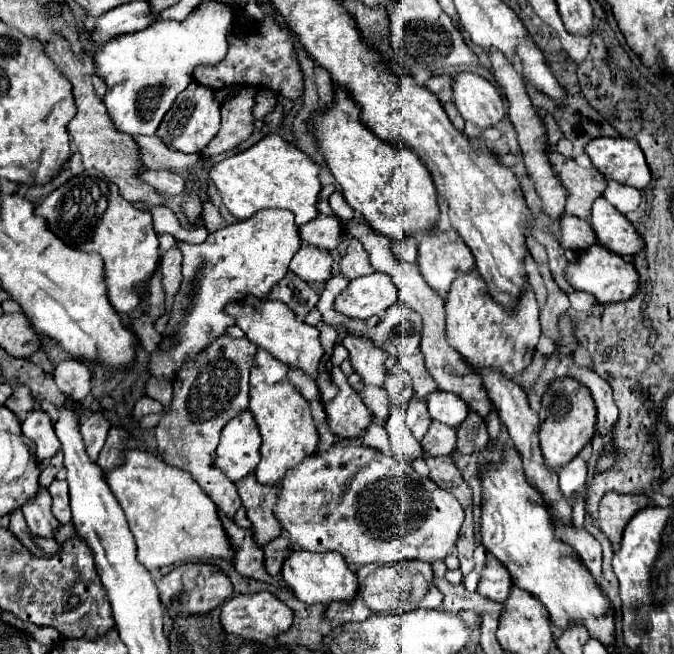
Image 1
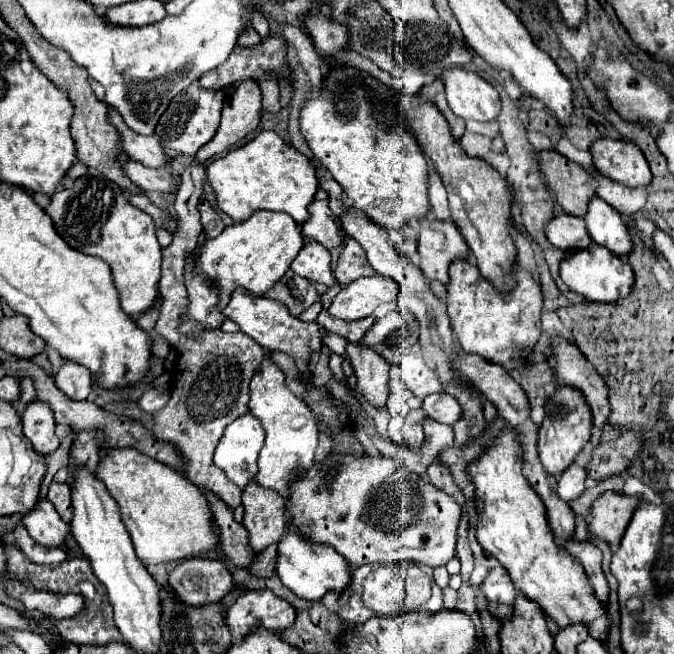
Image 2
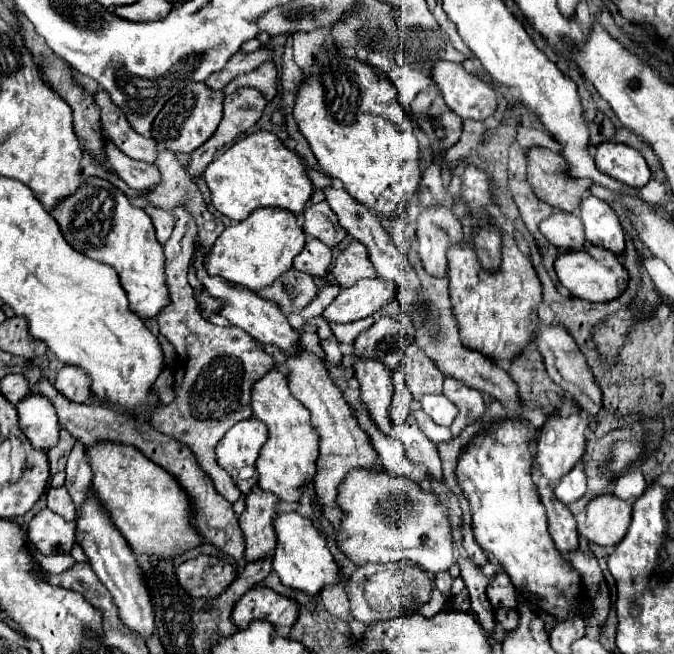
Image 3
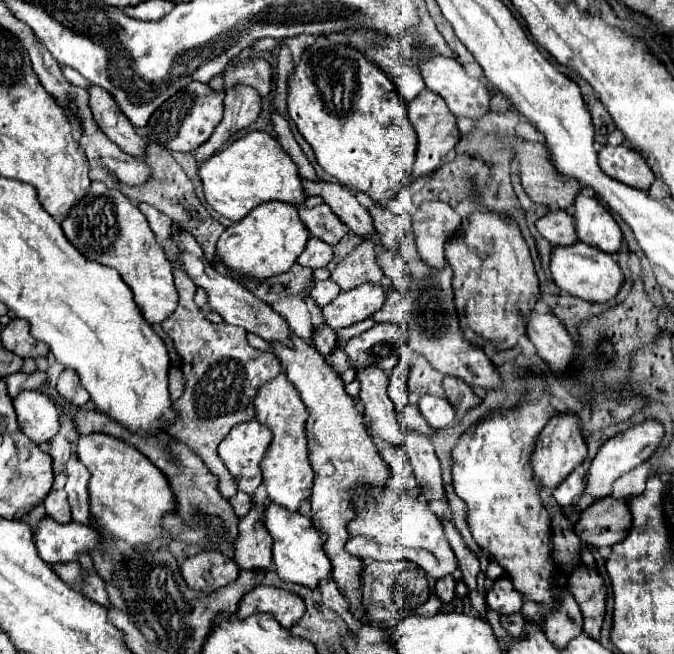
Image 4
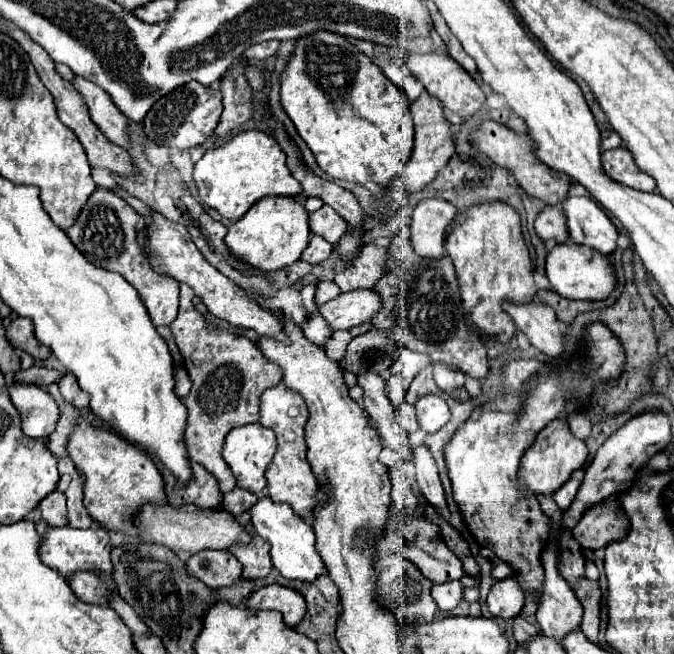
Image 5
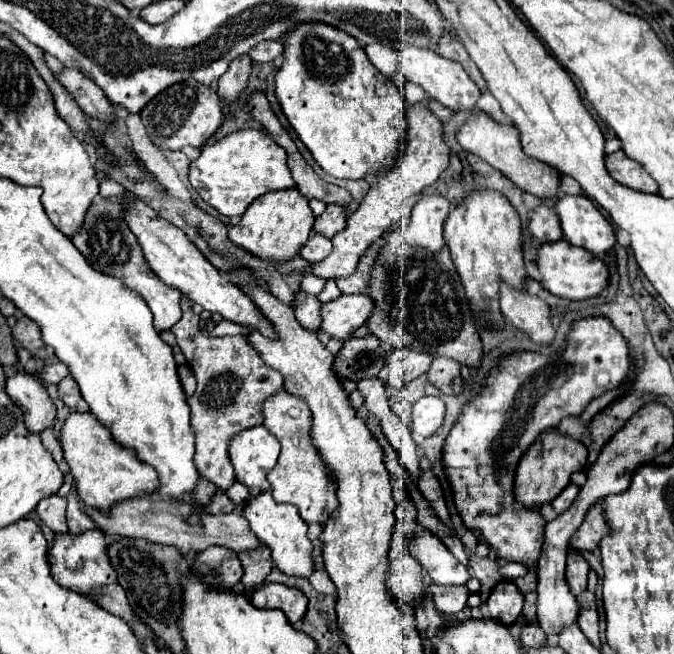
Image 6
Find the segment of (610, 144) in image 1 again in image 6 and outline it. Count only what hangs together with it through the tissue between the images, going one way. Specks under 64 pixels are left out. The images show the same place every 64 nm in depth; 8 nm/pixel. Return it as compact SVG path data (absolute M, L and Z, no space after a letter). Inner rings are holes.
M622 150L608 154L606 156L606 168L614 180L620 184L640 190L640 192L650 192L658 194L658 184L652 180L652 176L644 170L644 166L632 158L628 158Z

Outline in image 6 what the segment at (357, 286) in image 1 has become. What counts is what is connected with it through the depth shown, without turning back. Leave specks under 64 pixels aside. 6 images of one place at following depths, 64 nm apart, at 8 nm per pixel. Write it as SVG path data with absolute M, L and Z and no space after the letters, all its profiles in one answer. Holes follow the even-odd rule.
M342 294L340 298L322 304L320 330L330 338L348 338L354 330L358 330L372 312L372 300L364 294Z

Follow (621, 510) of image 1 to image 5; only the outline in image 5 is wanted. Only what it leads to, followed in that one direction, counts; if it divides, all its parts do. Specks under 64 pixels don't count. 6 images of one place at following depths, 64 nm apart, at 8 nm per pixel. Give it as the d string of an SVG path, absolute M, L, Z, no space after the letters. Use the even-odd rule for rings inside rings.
M614 498L596 504L584 512L580 524L572 530L574 540L586 550L604 548L612 540L620 540L628 530L628 520L622 516Z

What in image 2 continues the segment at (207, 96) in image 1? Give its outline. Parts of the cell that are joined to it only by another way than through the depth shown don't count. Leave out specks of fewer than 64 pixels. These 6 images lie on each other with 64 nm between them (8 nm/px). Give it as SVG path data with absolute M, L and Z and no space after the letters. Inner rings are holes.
M192 82L186 90L182 90L180 94L176 94L172 98L166 112L160 116L154 134L160 138L160 142L166 150L194 156L198 152L198 148L204 146L216 134L218 124L220 124L222 104L224 104L222 90L208 90L208 88L202 88L198 82Z

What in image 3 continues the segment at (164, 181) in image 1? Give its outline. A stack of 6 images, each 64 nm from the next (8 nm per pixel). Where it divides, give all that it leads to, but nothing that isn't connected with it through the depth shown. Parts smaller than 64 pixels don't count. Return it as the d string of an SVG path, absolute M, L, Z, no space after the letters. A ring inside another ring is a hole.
M106 140L102 150L104 150L102 164L112 168L118 174L118 178L124 180L130 188L134 188L134 190L150 190L152 186L156 186L156 182L160 182L160 172L158 172L158 168L154 164L138 162L138 160L128 158L110 140Z

